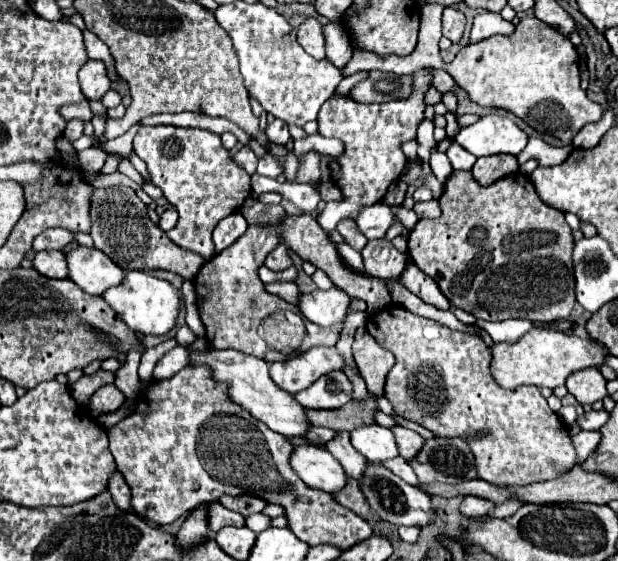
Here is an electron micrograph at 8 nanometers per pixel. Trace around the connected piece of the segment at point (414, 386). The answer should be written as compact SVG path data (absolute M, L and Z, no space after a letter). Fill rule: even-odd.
M390 304L388 308L370 314L366 330L382 348L390 350L396 356L396 364L388 372L384 388L386 398L392 402L396 414L428 428L436 436L464 438L476 456L478 476L482 480L494 486L526 486L552 480L554 476L560 476L574 466L576 452L564 422L548 408L546 398L536 386L518 386L516 390L504 390L496 384L490 372L490 348L480 336L454 332L448 326L416 316L398 304ZM478 430L488 430L488 436L482 440L470 438Z

